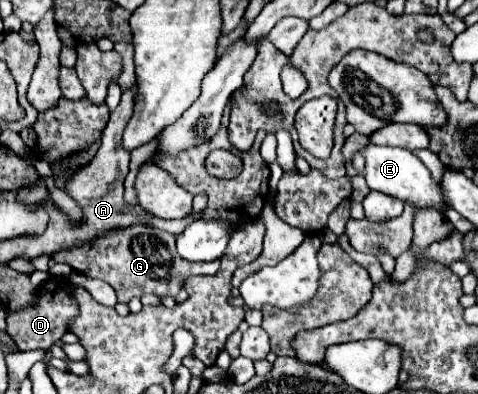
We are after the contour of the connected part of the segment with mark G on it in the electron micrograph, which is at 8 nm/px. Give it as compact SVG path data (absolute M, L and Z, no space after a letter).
M135 226L123 232L113 232L111 236L101 236L91 244L75 246L63 252L53 254L53 262L65 262L71 268L107 282L115 292L117 300L129 304L131 298L143 294L155 296L177 296L183 288L185 280L197 274L215 274L219 270L219 262L187 262L179 256L175 248L175 236L149 226Z

